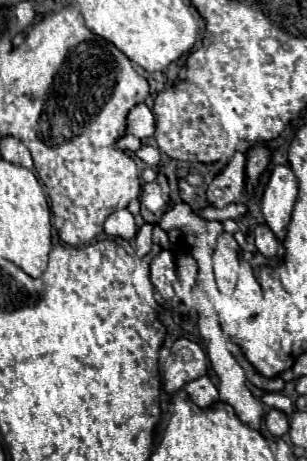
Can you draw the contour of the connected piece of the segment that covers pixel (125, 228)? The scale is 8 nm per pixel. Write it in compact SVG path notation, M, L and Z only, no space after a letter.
M118 210L106 218L103 224L104 232L108 236L132 240L138 231L135 218L128 210Z

